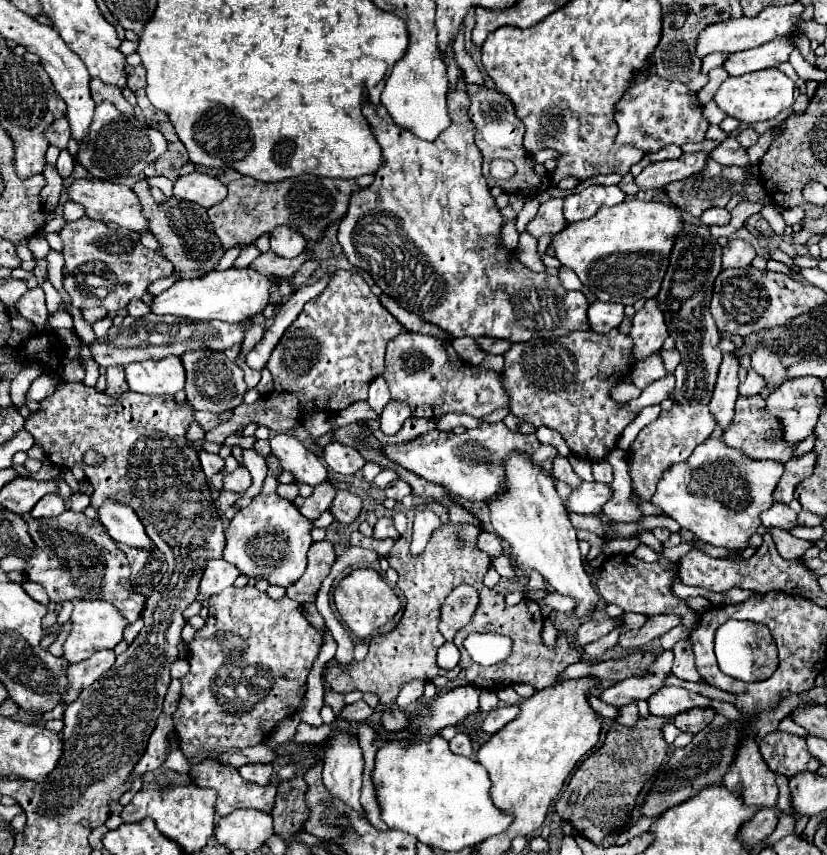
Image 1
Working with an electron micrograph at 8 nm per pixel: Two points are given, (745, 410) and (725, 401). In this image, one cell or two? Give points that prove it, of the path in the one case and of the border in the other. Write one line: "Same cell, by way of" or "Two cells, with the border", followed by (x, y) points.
Two cells, with the border (725, 429), (727, 429), (727, 426), (729, 426), (731, 420), (734, 418), (736, 401), (738, 400), (738, 397), (740, 395)

